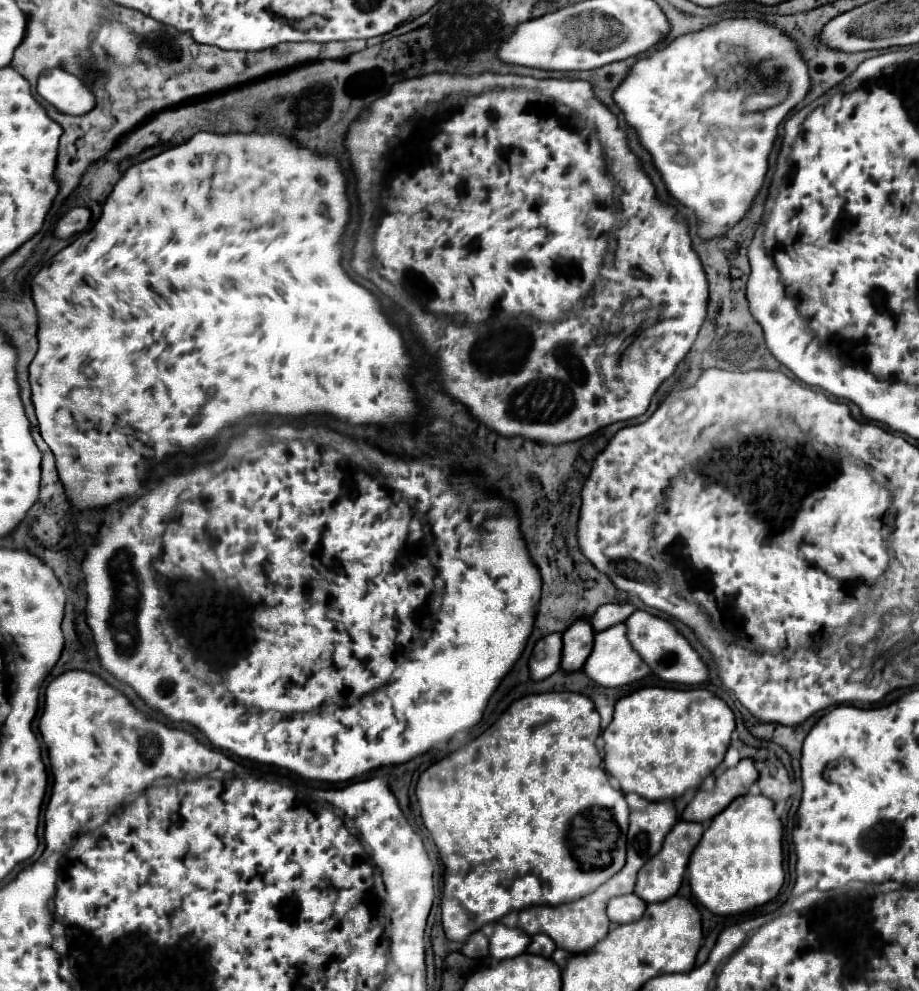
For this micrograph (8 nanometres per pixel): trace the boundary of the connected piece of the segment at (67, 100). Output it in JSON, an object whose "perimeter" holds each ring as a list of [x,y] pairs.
{"perimeter":[[[53,68],[41,74],[37,92],[63,114],[81,116],[95,108],[95,94],[75,74]]]}

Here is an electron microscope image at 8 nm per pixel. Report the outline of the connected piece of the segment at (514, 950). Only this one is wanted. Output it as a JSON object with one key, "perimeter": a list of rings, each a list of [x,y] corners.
{"perimeter":[[[499,922],[499,924],[495,924],[495,932],[489,938],[489,954],[495,960],[515,958],[517,954],[525,952],[529,942],[531,942],[531,938],[523,930],[509,928]]]}

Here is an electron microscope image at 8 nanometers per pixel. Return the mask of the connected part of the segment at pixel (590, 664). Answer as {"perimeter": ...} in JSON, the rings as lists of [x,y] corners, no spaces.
{"perimeter":[[[617,624],[617,626],[611,626],[609,630],[603,630],[603,632],[595,634],[593,652],[589,654],[589,658],[583,666],[583,672],[587,674],[587,678],[591,678],[599,686],[619,688],[619,686],[631,684],[631,682],[647,676],[649,666],[645,666],[645,662],[639,658],[639,654],[631,648],[631,644],[625,636],[625,624]]]}

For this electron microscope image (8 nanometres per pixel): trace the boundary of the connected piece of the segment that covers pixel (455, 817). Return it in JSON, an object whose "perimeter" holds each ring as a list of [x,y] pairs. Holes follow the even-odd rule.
{"perimeter":[[[575,692],[529,694],[529,696],[523,696],[523,698],[519,698],[517,702],[513,702],[513,704],[501,714],[501,718],[499,718],[485,734],[481,734],[477,740],[473,740],[471,744],[459,748],[457,752],[449,754],[447,758],[435,762],[433,766],[429,766],[429,768],[419,776],[419,782],[417,782],[417,788],[415,788],[415,796],[417,796],[419,806],[421,806],[421,818],[423,818],[425,828],[429,830],[433,842],[437,844],[437,848],[439,848],[439,860],[441,860],[443,866],[445,866],[445,872],[443,872],[443,896],[441,896],[441,920],[443,920],[445,936],[447,936],[449,940],[463,944],[473,932],[481,930],[481,926],[485,926],[485,924],[489,924],[489,922],[497,922],[501,916],[505,916],[505,914],[509,914],[509,912],[513,912],[513,910],[523,910],[523,908],[535,906],[535,904],[557,906],[557,904],[565,904],[565,902],[579,900],[579,898],[591,894],[593,890],[597,890],[603,882],[607,882],[615,872],[619,872],[619,870],[623,868],[623,864],[625,864],[623,838],[625,838],[627,826],[629,826],[629,809],[630,814],[631,812],[639,812],[639,810],[646,808],[649,801],[645,800],[645,798],[641,798],[637,792],[623,792],[619,780],[617,780],[611,772],[607,772],[605,762],[603,762],[603,758],[605,758],[603,732],[605,732],[605,728],[603,728],[601,724],[603,724],[601,714],[595,710],[595,704],[591,702],[591,698],[589,698],[588,695],[575,694]],[[605,772],[611,776],[613,780],[611,783],[615,782],[614,785],[616,785],[618,790],[613,790],[613,786],[609,784]],[[595,806],[597,806],[597,808],[607,808],[609,812],[613,812],[613,818],[617,820],[617,826],[619,826],[619,830],[621,830],[621,838],[619,838],[619,846],[617,846],[617,848],[613,850],[613,854],[611,854],[611,864],[605,866],[605,870],[589,870],[589,872],[583,872],[581,866],[577,866],[577,860],[573,860],[573,854],[569,854],[569,848],[565,846],[565,824],[567,824],[575,814],[581,814],[581,812],[585,812],[585,810],[589,810],[589,808],[595,808]]]}

